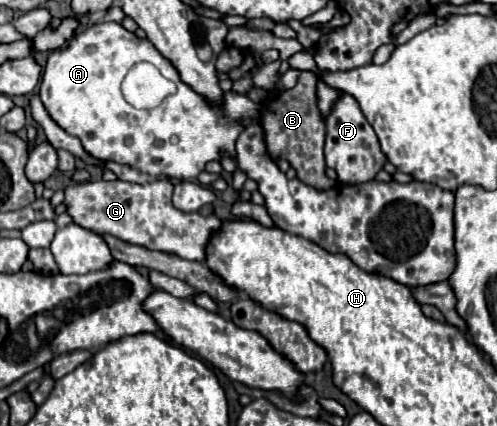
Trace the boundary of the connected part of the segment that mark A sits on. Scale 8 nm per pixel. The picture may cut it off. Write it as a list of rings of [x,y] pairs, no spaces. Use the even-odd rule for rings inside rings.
[[[104,22],[104,24],[92,24],[86,30],[78,32],[68,40],[66,46],[50,52],[48,64],[44,68],[42,80],[40,80],[40,100],[46,106],[50,118],[64,128],[70,136],[76,136],[84,150],[100,162],[118,162],[132,168],[138,168],[150,176],[168,176],[176,180],[190,180],[196,178],[204,166],[210,160],[218,160],[220,152],[228,152],[234,156],[234,142],[238,134],[242,132],[242,126],[238,124],[240,118],[256,118],[260,116],[262,106],[250,102],[248,96],[226,92],[224,106],[210,108],[202,96],[198,96],[188,84],[180,80],[178,70],[172,66],[170,60],[166,60],[148,38],[138,38],[136,34],[124,30],[118,22]],[[138,62],[150,62],[154,64],[168,80],[176,82],[178,90],[176,94],[168,96],[160,106],[154,110],[134,110],[132,104],[126,102],[122,94],[122,80],[128,74],[128,70]]]

